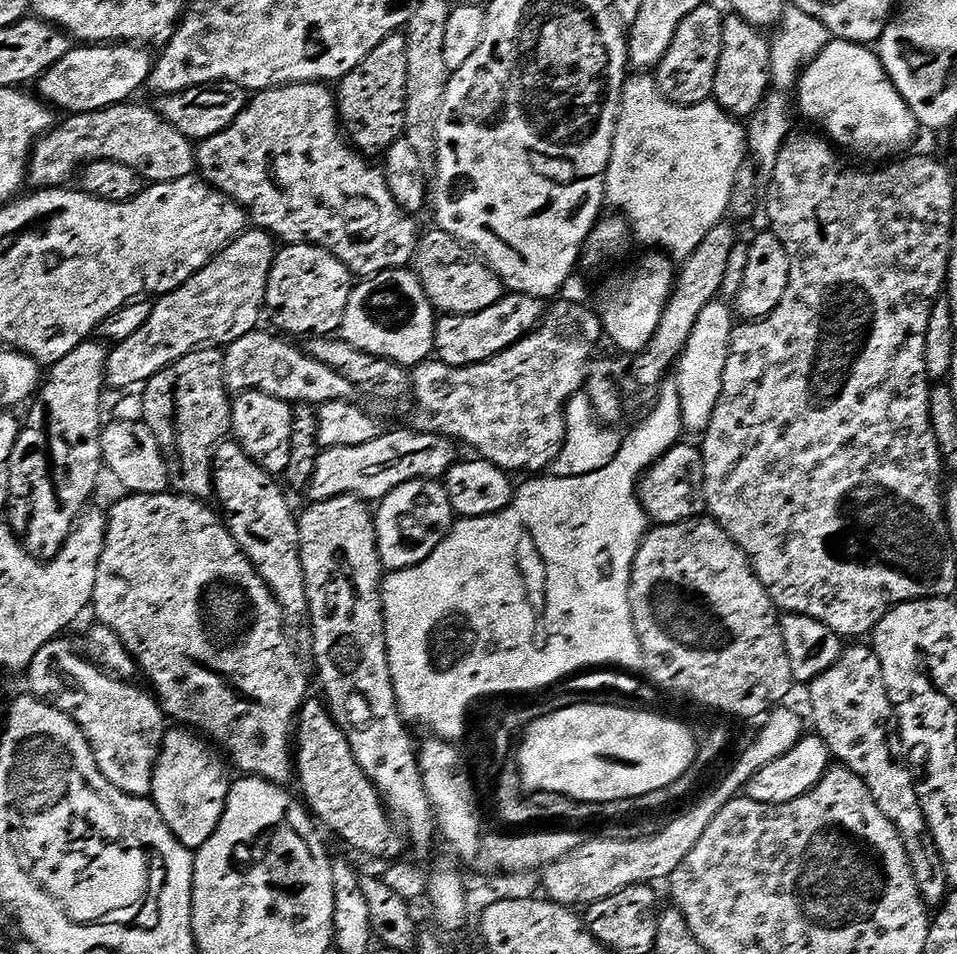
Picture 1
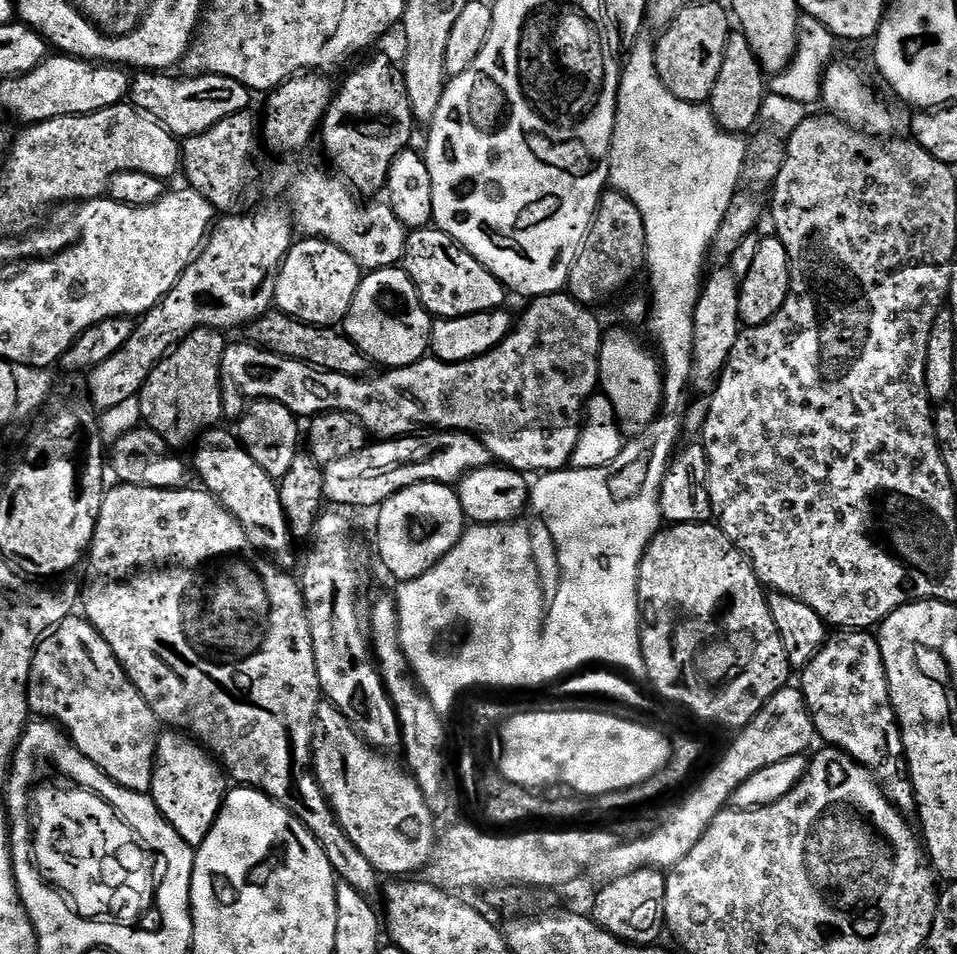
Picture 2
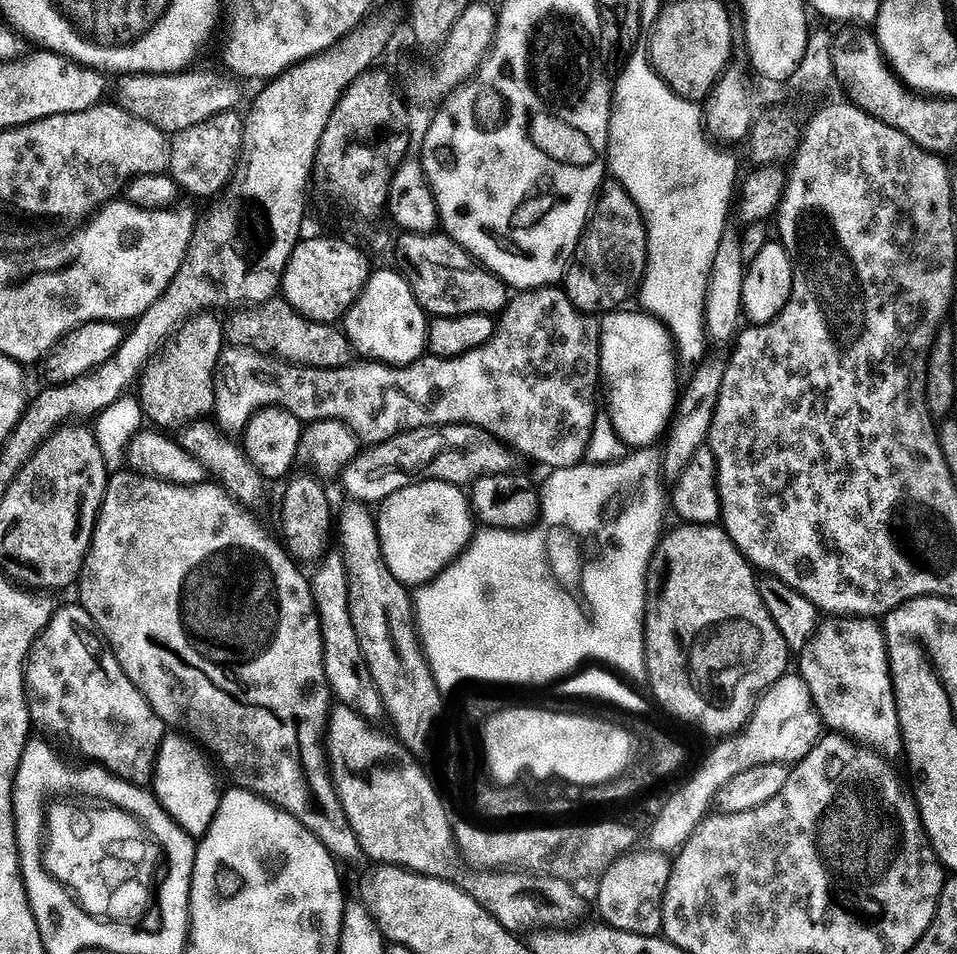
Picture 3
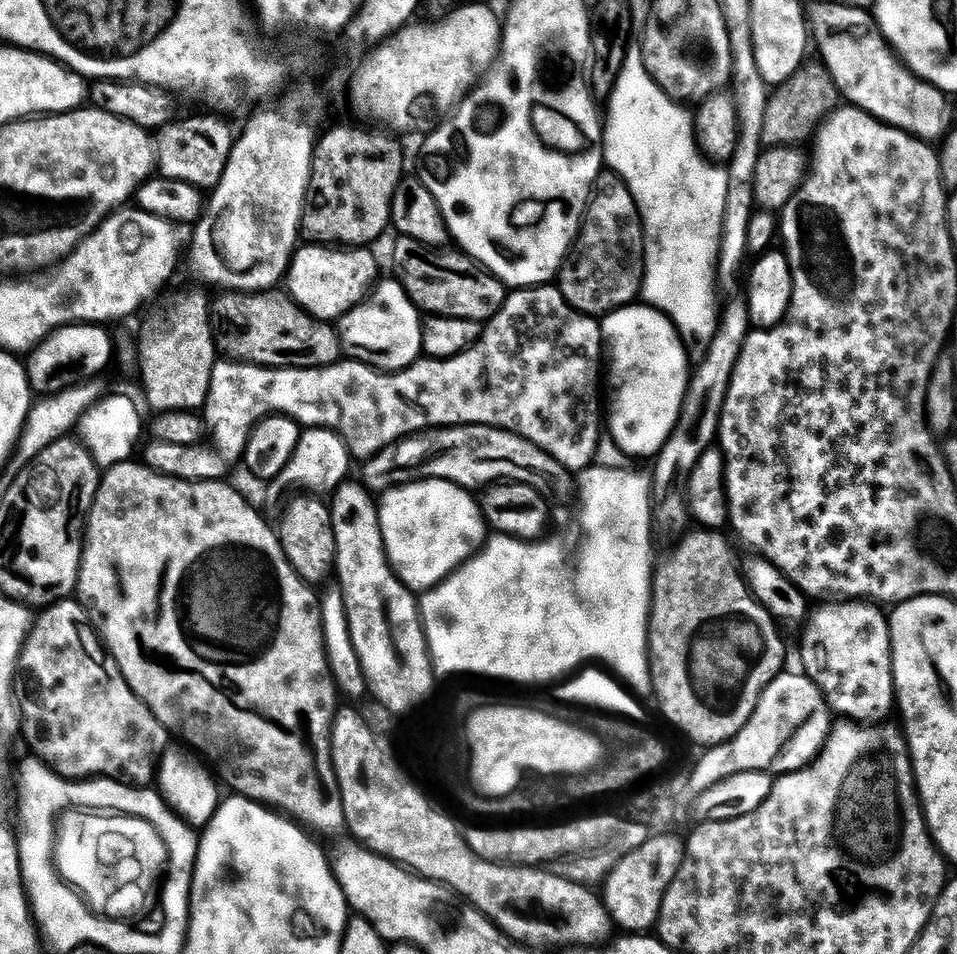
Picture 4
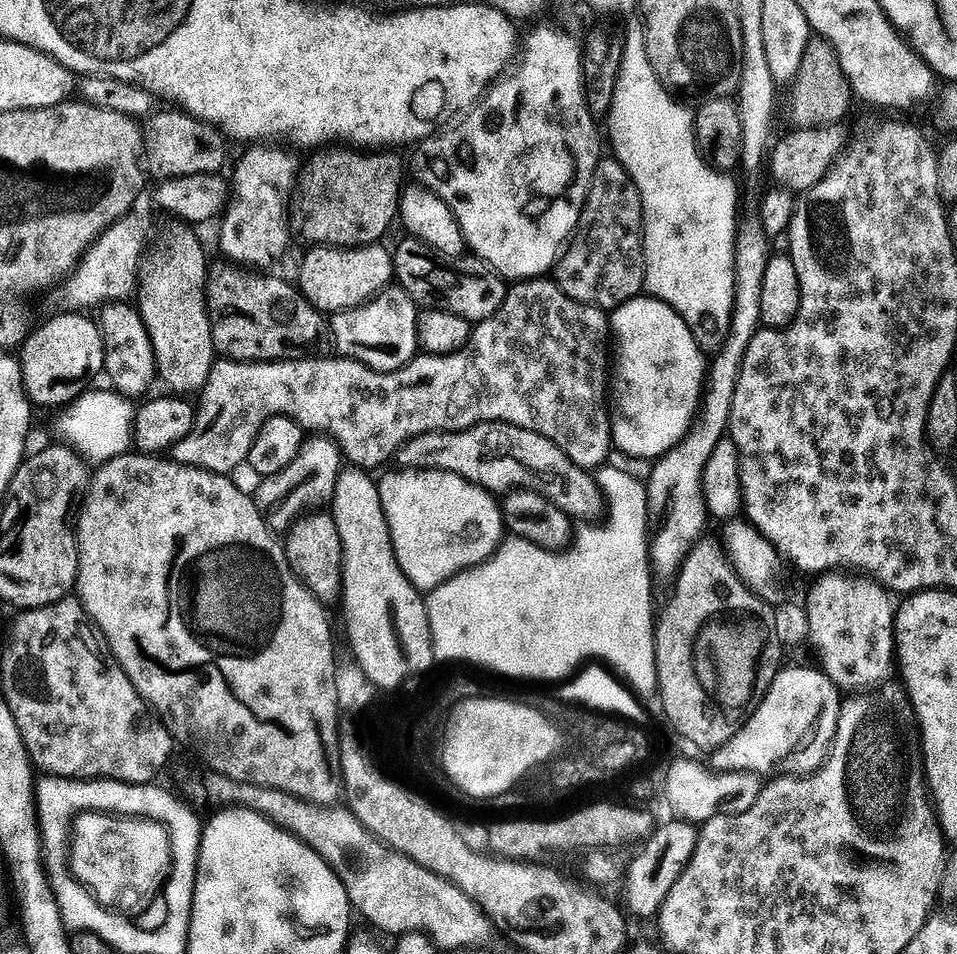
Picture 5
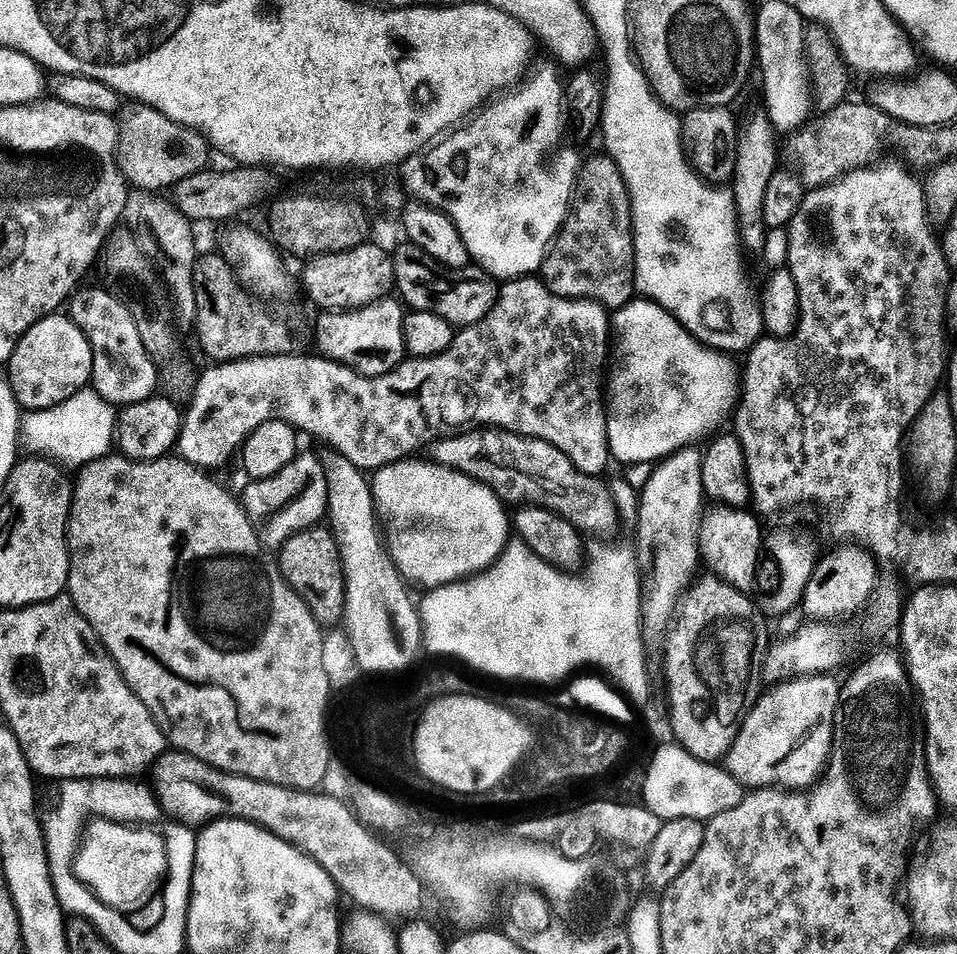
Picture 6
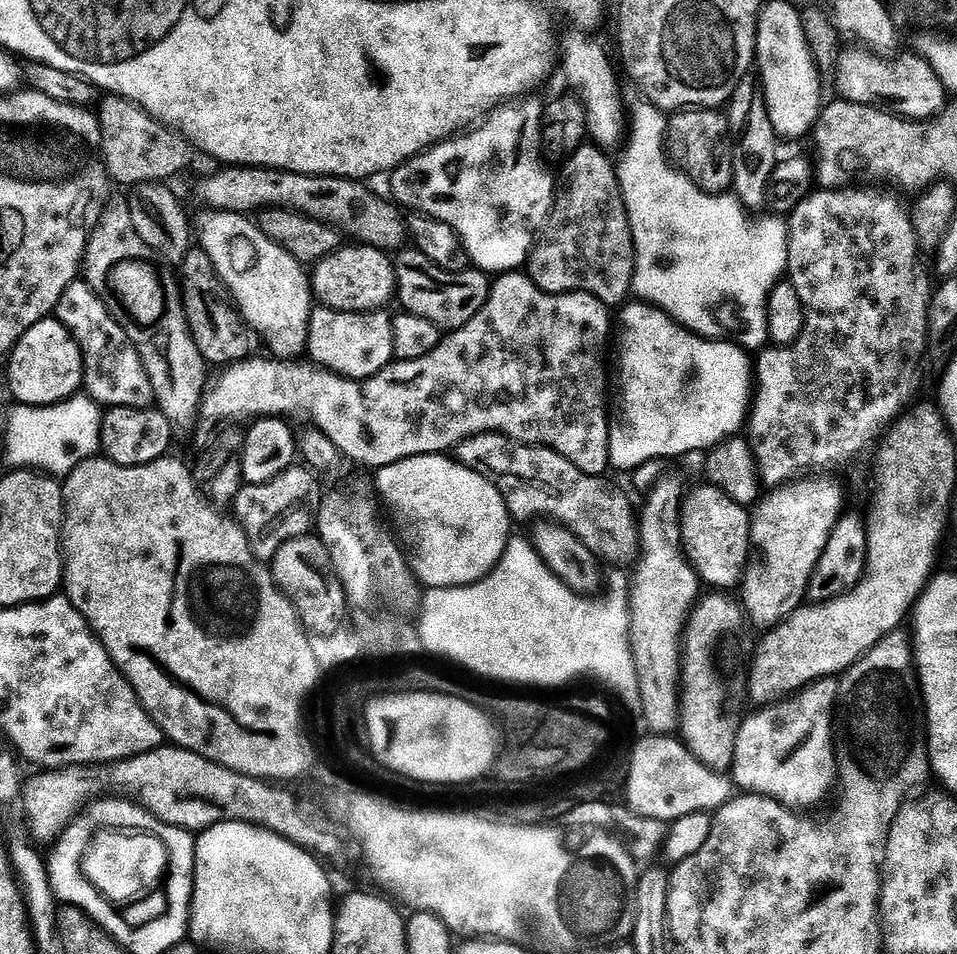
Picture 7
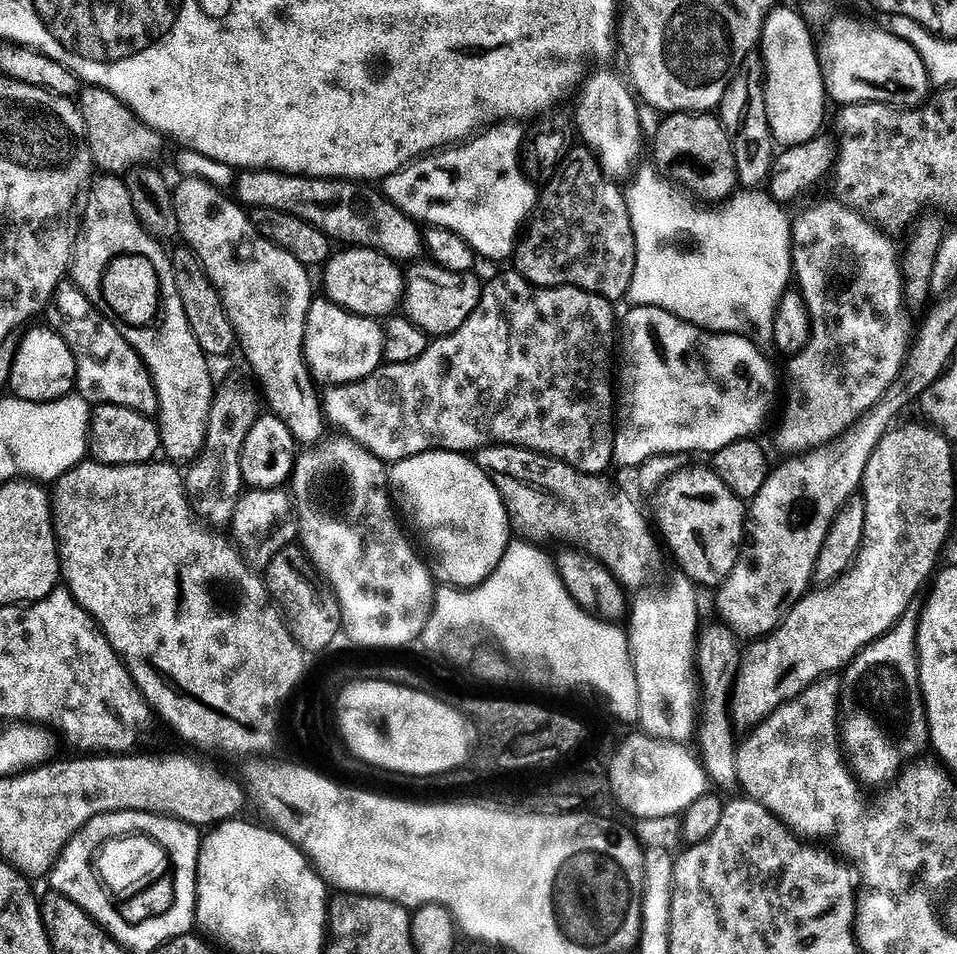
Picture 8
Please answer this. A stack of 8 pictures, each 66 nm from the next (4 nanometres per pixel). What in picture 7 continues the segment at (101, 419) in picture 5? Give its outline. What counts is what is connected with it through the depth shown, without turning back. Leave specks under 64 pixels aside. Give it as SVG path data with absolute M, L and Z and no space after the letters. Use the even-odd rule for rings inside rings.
M77 394L45 408L16 406L13 409L4 432L4 456L8 459L9 469L39 470L63 478L83 460L91 460L101 451L102 408L87 394Z

